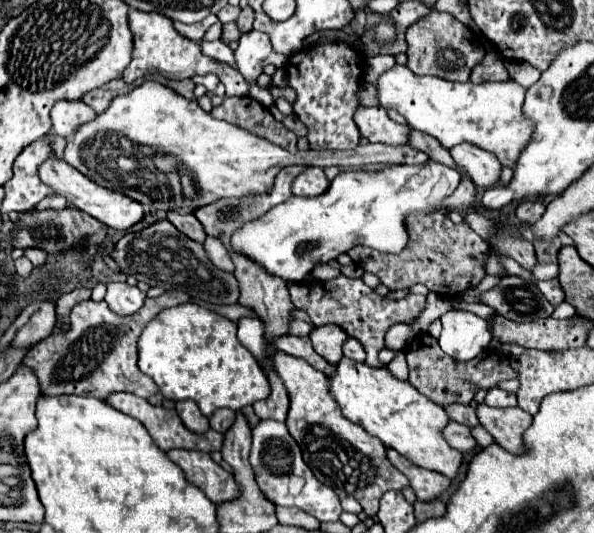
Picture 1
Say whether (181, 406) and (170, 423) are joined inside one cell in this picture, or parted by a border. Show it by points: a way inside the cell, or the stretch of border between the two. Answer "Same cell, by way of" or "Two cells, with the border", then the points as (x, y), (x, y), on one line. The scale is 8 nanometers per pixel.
Two cells, with the border (175, 409), (176, 412), (179, 414), (179, 417), (181, 418), (183, 425), (185, 425), (187, 429), (193, 431), (193, 433), (206, 433), (210, 428)

